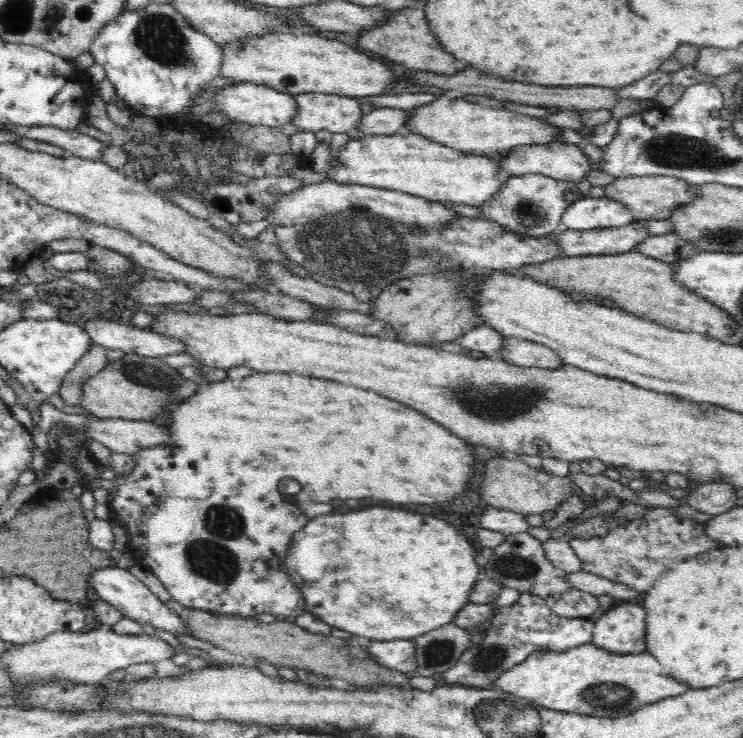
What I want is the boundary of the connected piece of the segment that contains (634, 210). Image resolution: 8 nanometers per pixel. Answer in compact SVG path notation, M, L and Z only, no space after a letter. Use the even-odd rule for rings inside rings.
M633 176L613 179L612 184L606 184L604 186L604 198L624 204L624 207L629 209L636 220L665 220L674 208L689 200L686 186L686 183L672 177Z

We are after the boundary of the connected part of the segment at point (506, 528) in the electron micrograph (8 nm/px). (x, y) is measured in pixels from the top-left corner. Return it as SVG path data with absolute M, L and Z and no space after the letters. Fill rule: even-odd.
M490 506L486 508L486 514L481 516L480 526L484 529L502 532L508 536L528 533L532 530L526 515Z

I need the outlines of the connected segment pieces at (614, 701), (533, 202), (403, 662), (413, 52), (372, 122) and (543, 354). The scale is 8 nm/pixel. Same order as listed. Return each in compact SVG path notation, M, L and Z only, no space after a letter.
M591 642L564 652L532 653L524 662L500 673L492 688L529 700L532 706L584 716L626 716L636 708L688 691L674 680L664 680L650 656L609 654Z
M524 175L504 178L500 188L486 200L476 206L478 218L490 224L496 224L506 232L524 238L540 238L553 233L564 212L577 201L583 200L583 194L575 181L557 181L544 175Z
M392 640L392 642L372 642L368 648L376 652L376 660L386 664L388 668L412 673L420 667L417 661L417 646L411 640Z
M415 6L414 8L398 8L390 11L384 16L384 21L380 25L374 23L364 29L364 32L358 32L358 40L354 44L357 50L374 59L388 60L394 64L400 64L409 70L427 70L428 72L436 72L442 74L454 74L460 68L464 68L464 64L456 64L452 60L452 56L444 54L444 49L440 48L440 44L436 44L436 40L432 40L432 32L428 32L428 24L424 24L424 9Z
M382 107L360 117L354 124L365 135L392 135L403 132L405 112L403 109Z
M502 335L501 342L496 358L514 366L554 369L563 364L563 360L548 346L508 335Z

